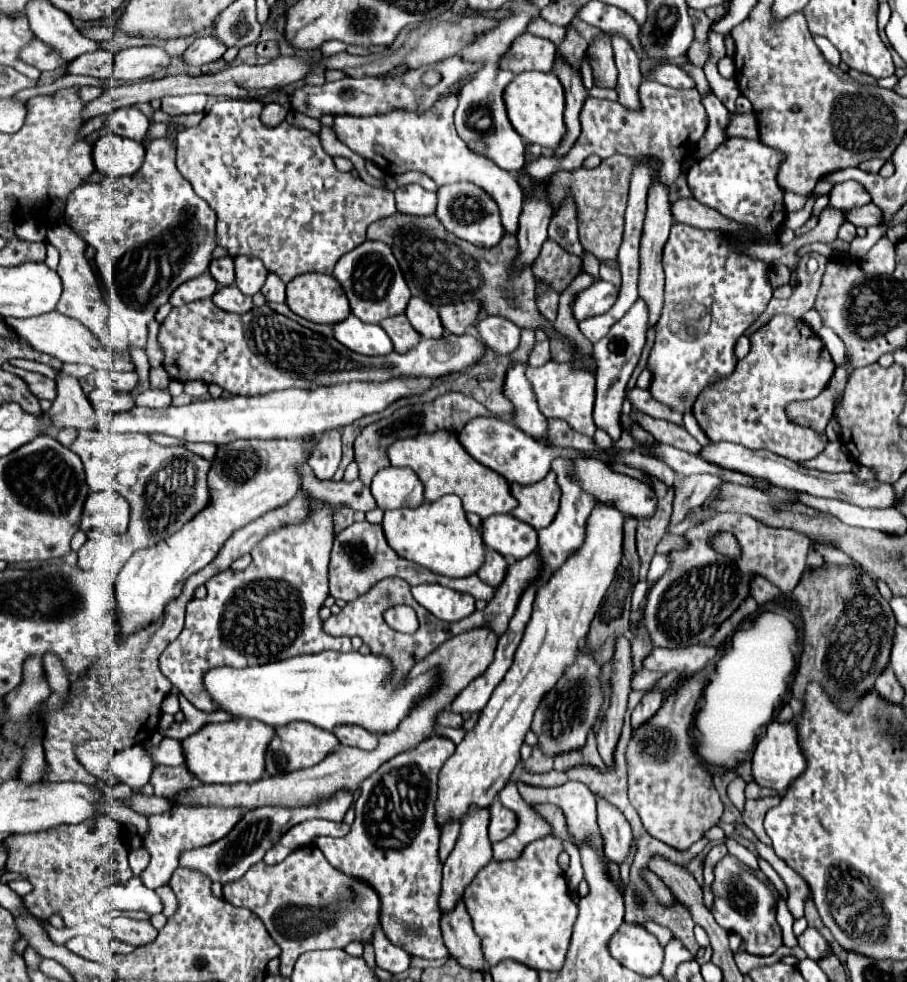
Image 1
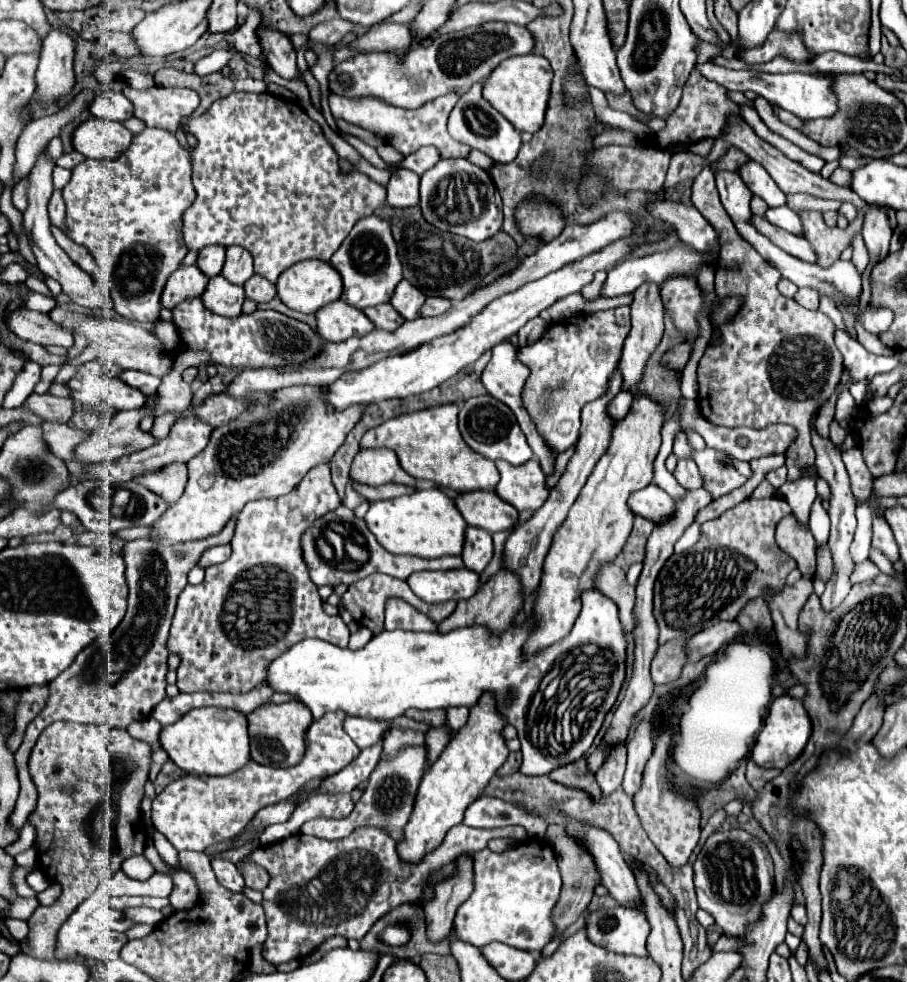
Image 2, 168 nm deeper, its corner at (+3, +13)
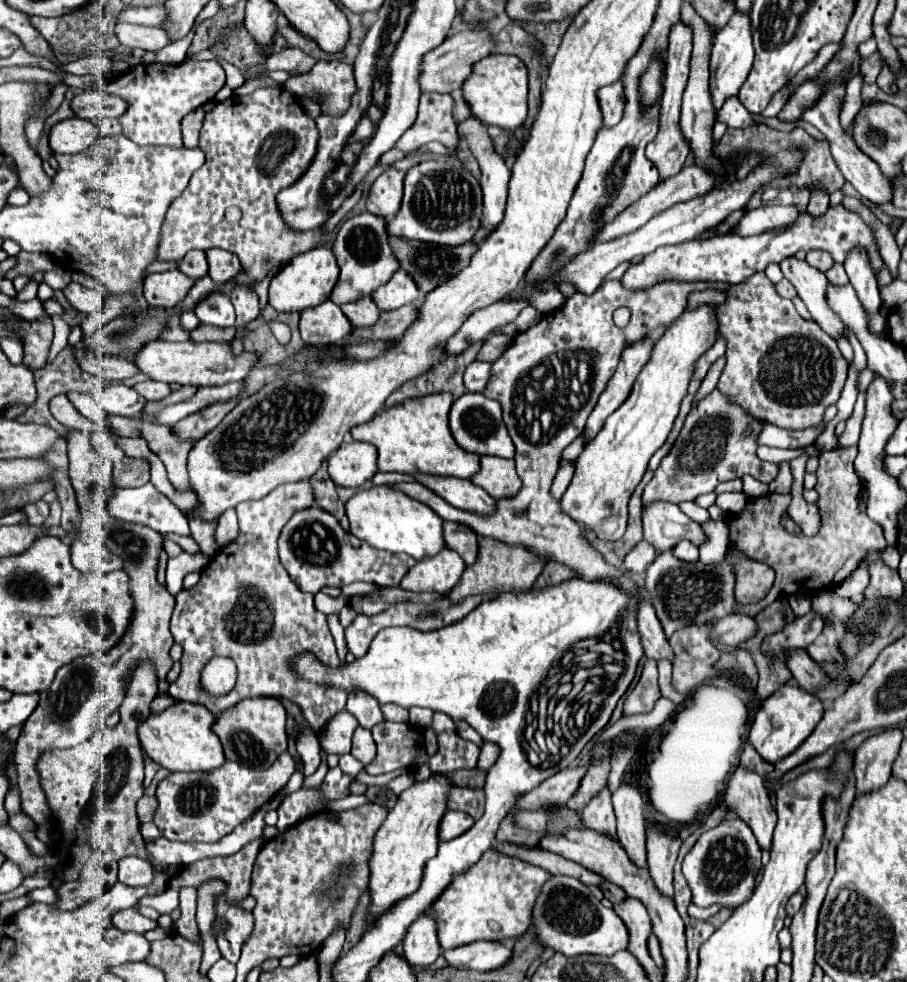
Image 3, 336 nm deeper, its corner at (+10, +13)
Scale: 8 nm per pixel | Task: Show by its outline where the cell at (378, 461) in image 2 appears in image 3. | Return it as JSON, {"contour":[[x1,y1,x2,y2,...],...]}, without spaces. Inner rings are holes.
{"contour":[[365,442,341,444,329,456,329,476,337,486,361,488,377,474,377,448]]}

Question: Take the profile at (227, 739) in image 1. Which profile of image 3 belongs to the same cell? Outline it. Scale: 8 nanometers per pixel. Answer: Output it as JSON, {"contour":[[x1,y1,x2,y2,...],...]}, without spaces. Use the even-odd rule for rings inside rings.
{"contour":[[177,702,161,714,151,714,139,726,139,740,145,754,171,772,211,772,227,762,217,734,213,732,215,720,217,716,201,704]]}

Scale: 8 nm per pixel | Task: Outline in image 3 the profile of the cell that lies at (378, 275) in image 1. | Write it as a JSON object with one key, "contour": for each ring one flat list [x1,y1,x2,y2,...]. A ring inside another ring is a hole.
{"contour":[[369,212,357,214,343,222,343,226,339,228,337,238,333,242,333,254,337,258,341,274,331,292,331,300,339,306,359,300,361,296,371,296,379,286,387,284,391,280,391,276,399,270,399,262,393,256,393,250,387,242,385,220,381,220,379,216,373,216]]}

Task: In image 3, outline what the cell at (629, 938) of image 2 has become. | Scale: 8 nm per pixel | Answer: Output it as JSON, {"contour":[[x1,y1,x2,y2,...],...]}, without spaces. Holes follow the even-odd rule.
{"contour":[[553,876,545,884,533,910,533,928,543,946,555,948,565,956,613,956,615,952,627,950,629,946,629,930,625,928,625,922,617,916,617,912,603,906,597,898,591,896,591,890,583,882,569,876]]}

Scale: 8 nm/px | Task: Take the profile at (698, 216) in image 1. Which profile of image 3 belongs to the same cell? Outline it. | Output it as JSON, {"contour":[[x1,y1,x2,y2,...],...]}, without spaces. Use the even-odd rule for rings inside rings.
{"contour":[[795,256,785,258,779,266,781,266,785,278,797,288,797,294,809,308,813,320,825,332,829,332,829,336,839,338,843,334,845,326,837,318,837,314,833,314,829,310,829,306,825,304,825,286,827,286,825,274,821,270,809,266,807,260,797,260]]}

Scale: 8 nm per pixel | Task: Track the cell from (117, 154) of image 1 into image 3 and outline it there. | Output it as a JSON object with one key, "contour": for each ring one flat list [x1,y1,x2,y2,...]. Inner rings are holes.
{"contour":[[69,118,57,122,49,132,49,146,55,154,79,154,93,146,99,138,99,128,95,122,83,118]]}

